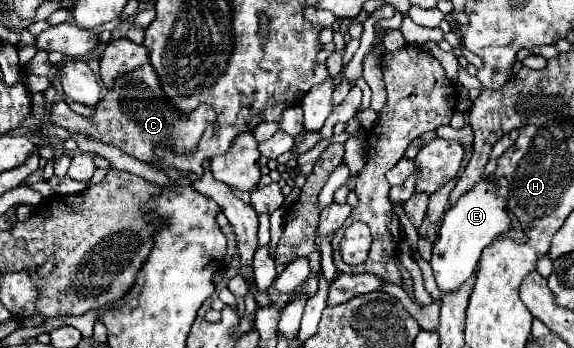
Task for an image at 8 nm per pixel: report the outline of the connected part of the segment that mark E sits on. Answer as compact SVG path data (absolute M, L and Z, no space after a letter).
M479 180L473 190L463 194L455 206L451 206L441 222L439 228L439 238L433 244L433 254L431 254L431 268L435 282L441 292L457 292L457 288L473 276L481 250L491 244L499 234L503 234L507 228L511 228L511 220L505 212L505 194L507 194L507 184L501 180L501 184L489 184L489 180Z

